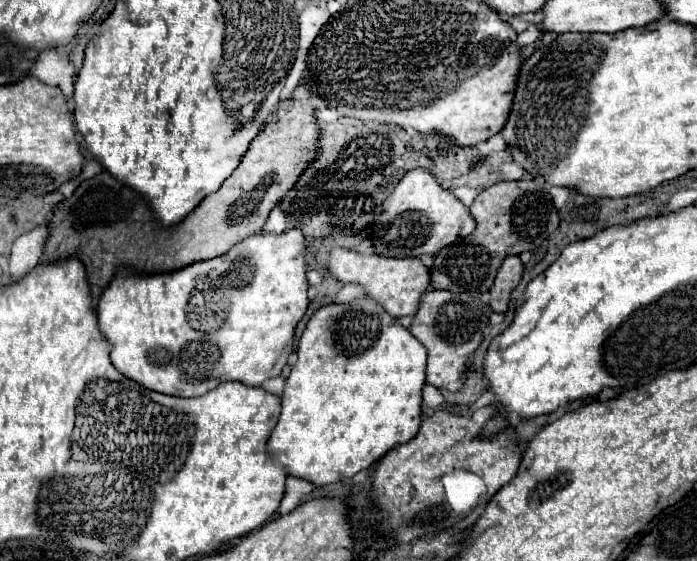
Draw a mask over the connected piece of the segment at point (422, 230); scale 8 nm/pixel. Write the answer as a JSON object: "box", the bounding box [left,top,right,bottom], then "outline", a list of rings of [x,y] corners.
{"box":[374,168,476,258],"outline":[[[422,168],[406,172],[392,194],[384,200],[380,222],[374,228],[374,252],[392,258],[418,258],[422,254],[436,254],[440,248],[452,244],[456,238],[468,236],[476,228],[474,218],[450,190],[444,190],[436,178]]]}

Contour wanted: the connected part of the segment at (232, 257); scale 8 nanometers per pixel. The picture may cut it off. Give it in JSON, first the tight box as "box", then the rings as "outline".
{"box":[98,228,308,398],"outline":[[[298,228],[286,230],[280,236],[274,234],[254,234],[250,238],[246,238],[244,242],[240,242],[238,246],[234,246],[232,250],[228,250],[222,256],[216,256],[212,260],[202,260],[196,264],[190,264],[182,270],[174,270],[174,272],[166,272],[160,276],[136,276],[130,272],[120,272],[110,286],[102,292],[100,296],[100,306],[98,306],[98,328],[102,332],[102,336],[110,342],[110,360],[114,364],[114,368],[124,374],[126,378],[132,378],[134,382],[142,384],[148,390],[160,392],[160,394],[172,394],[172,396],[180,396],[180,398],[190,398],[190,396],[202,396],[208,390],[216,388],[222,382],[242,382],[246,386],[260,386],[264,380],[280,376],[284,366],[286,366],[286,358],[292,354],[292,340],[294,340],[294,328],[296,324],[302,320],[306,308],[308,308],[308,282],[306,282],[306,264],[304,264],[304,236]]]}

